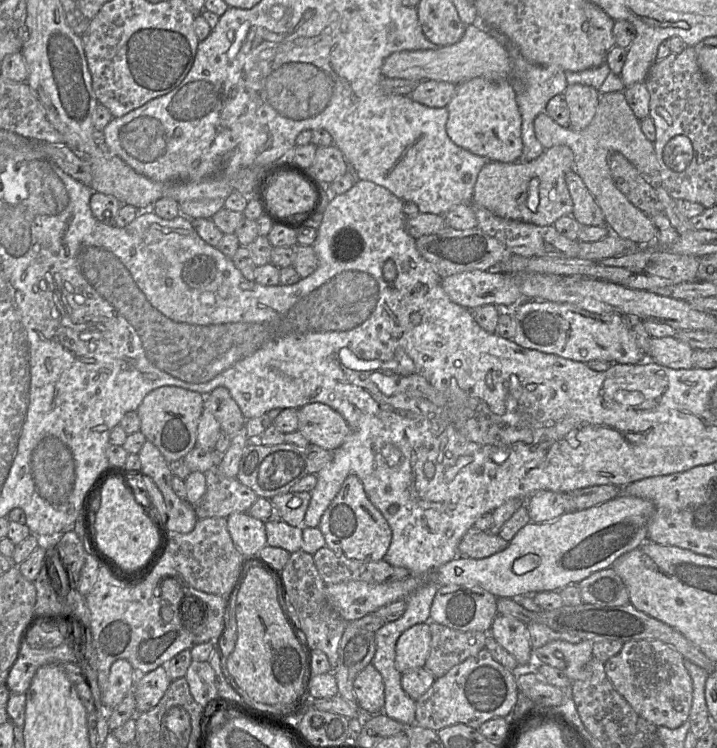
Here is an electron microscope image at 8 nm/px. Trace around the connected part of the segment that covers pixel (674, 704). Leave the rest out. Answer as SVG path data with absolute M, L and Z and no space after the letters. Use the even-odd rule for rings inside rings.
M635 640L624 643L621 651L604 664L615 690L639 716L657 727L676 729L688 720L693 699L692 680L683 659L679 652L660 640Z

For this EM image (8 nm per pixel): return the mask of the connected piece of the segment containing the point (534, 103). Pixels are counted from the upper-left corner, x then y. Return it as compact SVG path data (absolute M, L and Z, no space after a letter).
M490 29L489 33L507 51L512 65L510 82L516 93L516 101L521 113L521 138L523 142L522 154L517 162L528 163L538 158L544 148L535 136L534 120L538 114L545 112L548 101L557 94L564 93L568 86L565 71L558 66L539 66L528 62L520 53L516 45L503 33Z

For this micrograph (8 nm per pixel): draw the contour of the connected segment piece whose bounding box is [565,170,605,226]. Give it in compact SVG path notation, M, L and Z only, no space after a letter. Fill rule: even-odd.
M571 170L566 173L565 181L573 201L571 215L575 220L581 226L604 226L604 214L580 176Z

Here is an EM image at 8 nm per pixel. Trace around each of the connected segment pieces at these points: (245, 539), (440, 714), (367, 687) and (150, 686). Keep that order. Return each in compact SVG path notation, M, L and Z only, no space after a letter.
M235 512L227 518L230 536L245 556L258 554L267 545L265 523L248 512Z
M483 648L437 678L415 701L416 724L434 731L455 724L478 729L492 718L511 717L517 696L516 673L503 667L492 657L490 651Z
M372 663L357 674L353 690L363 714L375 715L383 711L384 683L381 674Z
M159 666L146 674L136 672L133 694L137 713L149 711L155 707L164 696L172 680L164 666Z

